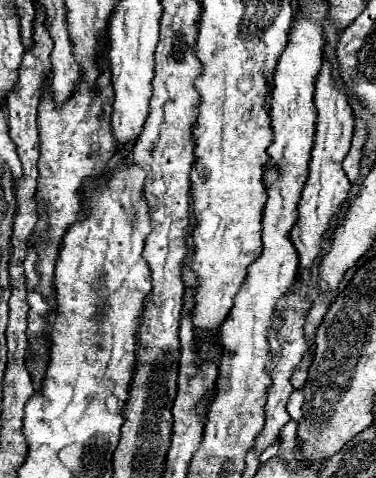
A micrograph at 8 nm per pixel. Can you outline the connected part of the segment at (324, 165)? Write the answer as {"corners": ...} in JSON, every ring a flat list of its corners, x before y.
{"corners":[[324,61,320,77,316,81,314,101,318,107,318,123,316,123,316,141,314,141,312,159,310,159,310,177,306,181,306,187,302,191,302,199,298,205,300,219,290,235,294,247,298,249,298,255,300,255,300,281,302,283,310,281,310,267,320,253,322,235,326,233,334,213,340,209,340,205,344,203,344,199,350,191,350,181,342,169,342,161,350,151,350,143,352,143,352,135,354,135,354,117,352,117,350,105,346,101,346,95,342,91,334,89,334,79,332,79,328,61]]}

